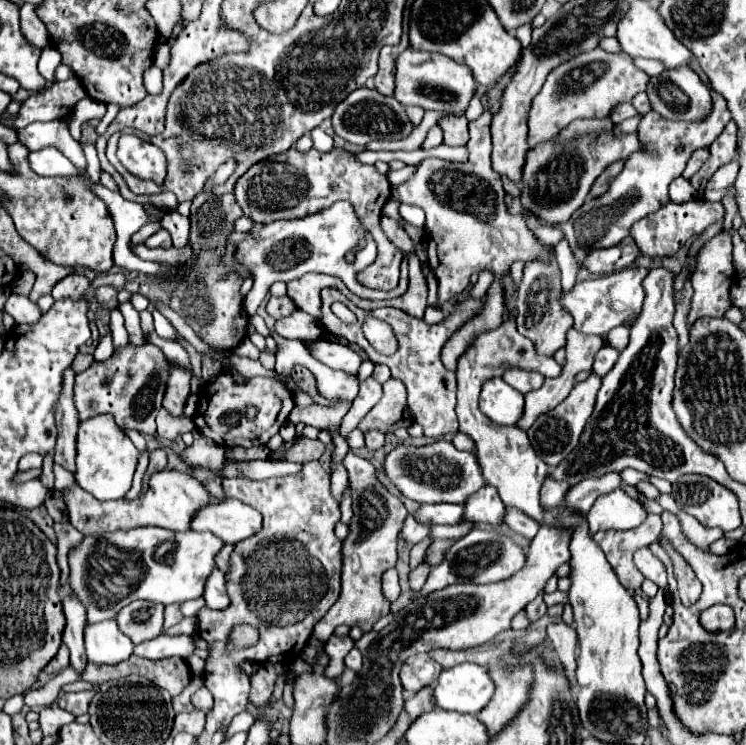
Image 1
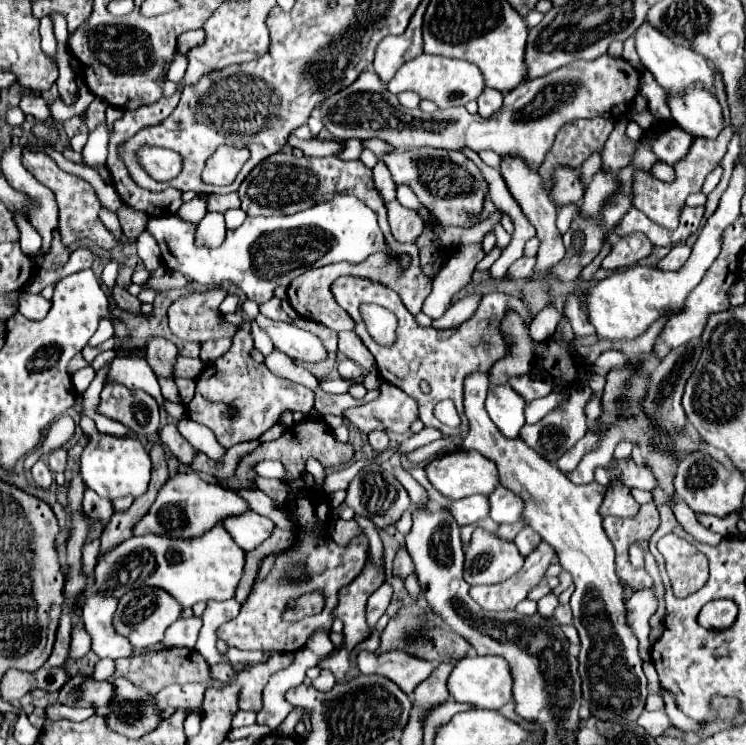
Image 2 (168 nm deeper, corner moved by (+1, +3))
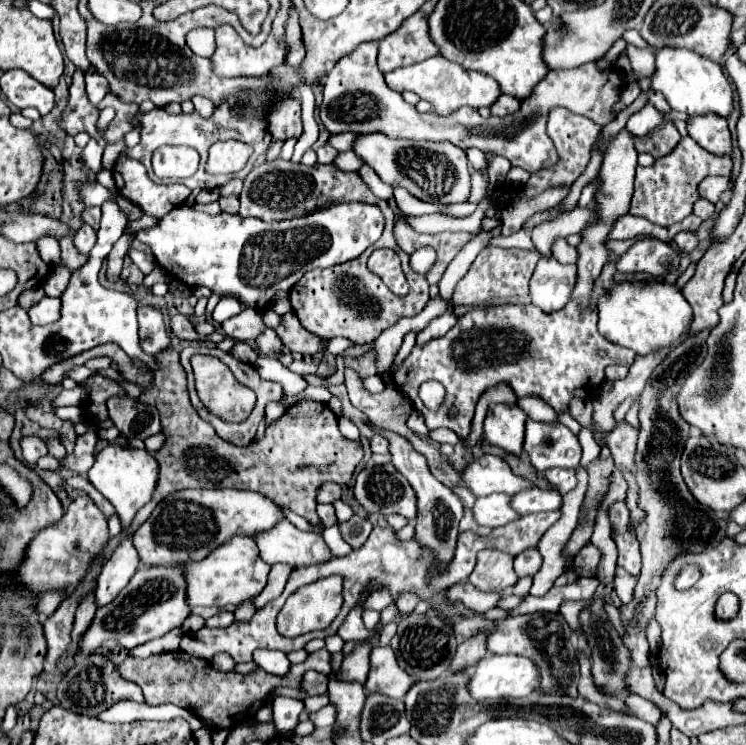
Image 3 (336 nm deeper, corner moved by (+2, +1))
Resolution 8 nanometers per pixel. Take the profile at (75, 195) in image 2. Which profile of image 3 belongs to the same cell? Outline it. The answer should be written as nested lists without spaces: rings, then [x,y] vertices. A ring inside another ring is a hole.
[[[84,208],[82,220],[88,222],[94,230],[98,230],[98,224],[100,224],[100,208]]]

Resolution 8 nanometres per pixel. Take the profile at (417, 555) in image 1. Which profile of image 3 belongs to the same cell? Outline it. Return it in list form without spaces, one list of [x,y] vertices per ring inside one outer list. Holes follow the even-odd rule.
[[[411,592],[402,593],[396,600],[395,604],[401,613],[411,613],[420,599],[418,596]]]

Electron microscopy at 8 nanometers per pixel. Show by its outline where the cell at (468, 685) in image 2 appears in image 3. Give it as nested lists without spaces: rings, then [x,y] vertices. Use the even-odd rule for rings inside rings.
[[[484,656],[472,670],[468,680],[468,692],[478,702],[500,700],[500,698],[524,698],[538,690],[540,672],[536,666],[522,656]]]

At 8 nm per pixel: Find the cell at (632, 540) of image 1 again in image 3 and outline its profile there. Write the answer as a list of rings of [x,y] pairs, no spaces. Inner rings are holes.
[[[616,568],[616,578],[614,578],[614,590],[622,604],[628,604],[632,600],[632,590],[636,588],[636,576],[628,574],[624,568]]]

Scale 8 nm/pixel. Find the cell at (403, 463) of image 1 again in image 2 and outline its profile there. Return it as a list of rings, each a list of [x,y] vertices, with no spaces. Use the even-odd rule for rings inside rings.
[[[455,450],[455,452],[443,454],[443,456],[435,456],[429,462],[427,476],[429,476],[431,484],[443,496],[447,496],[451,500],[467,498],[467,496],[473,496],[473,494],[491,494],[497,486],[501,486],[495,462],[477,454],[477,452],[465,452],[465,450]]]

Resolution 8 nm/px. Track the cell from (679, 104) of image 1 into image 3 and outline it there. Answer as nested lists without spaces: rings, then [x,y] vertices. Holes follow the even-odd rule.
[[[718,114],[690,116],[686,122],[688,136],[696,140],[704,150],[724,156],[730,154],[730,130],[724,118]]]

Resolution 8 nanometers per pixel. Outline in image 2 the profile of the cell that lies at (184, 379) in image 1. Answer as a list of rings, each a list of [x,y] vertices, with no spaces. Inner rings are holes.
[[[151,338],[145,344],[151,368],[157,376],[169,376],[169,364],[173,364],[173,356],[177,356],[177,346],[165,338]]]

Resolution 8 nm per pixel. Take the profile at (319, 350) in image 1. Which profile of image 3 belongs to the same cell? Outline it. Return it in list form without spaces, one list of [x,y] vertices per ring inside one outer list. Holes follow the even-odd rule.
[[[244,308],[238,316],[222,322],[222,330],[226,332],[226,336],[244,342],[254,342],[260,334],[264,334],[266,328],[268,326],[262,320],[262,312],[252,308]]]

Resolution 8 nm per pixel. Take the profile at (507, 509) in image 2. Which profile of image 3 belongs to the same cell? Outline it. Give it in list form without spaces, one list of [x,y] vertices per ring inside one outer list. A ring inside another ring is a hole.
[[[528,488],[520,494],[514,494],[510,506],[520,516],[532,514],[532,512],[548,512],[548,510],[558,510],[562,506],[562,496],[556,490],[548,492],[540,488]]]

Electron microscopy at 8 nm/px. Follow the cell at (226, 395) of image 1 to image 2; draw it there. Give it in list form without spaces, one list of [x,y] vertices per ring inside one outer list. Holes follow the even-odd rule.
[[[239,330],[233,336],[231,350],[217,358],[213,364],[207,364],[205,376],[197,376],[195,396],[187,406],[187,416],[193,422],[207,426],[225,450],[233,444],[259,438],[267,428],[279,422],[283,410],[307,414],[313,408],[313,390],[273,376],[265,364],[259,364],[249,356],[251,348],[251,334]]]

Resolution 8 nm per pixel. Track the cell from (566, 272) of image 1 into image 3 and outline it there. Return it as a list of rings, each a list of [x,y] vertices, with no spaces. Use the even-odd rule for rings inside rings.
[[[598,180],[590,182],[588,186],[584,186],[582,196],[580,196],[580,200],[578,200],[578,208],[586,208],[586,206],[590,206],[590,204],[594,202],[594,194],[596,194],[596,190],[598,190]]]

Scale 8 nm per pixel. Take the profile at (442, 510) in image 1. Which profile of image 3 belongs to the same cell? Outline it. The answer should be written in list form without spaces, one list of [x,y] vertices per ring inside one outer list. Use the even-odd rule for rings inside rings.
[[[490,494],[478,498],[474,504],[474,520],[480,526],[498,528],[518,518],[518,514],[510,508],[510,496],[506,494]]]

